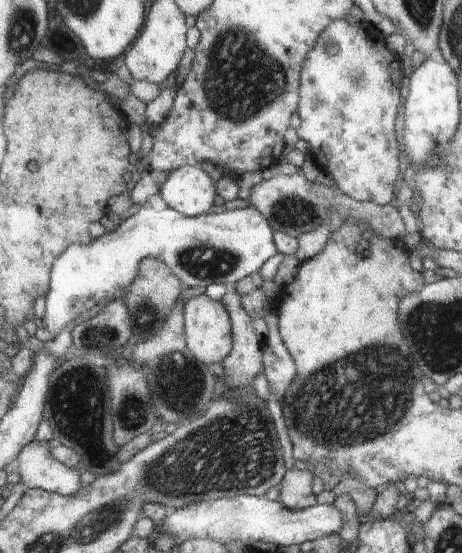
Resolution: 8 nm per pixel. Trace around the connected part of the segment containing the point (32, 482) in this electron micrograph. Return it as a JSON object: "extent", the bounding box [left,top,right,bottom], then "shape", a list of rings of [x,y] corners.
{"extent":[16,442,82,496],"shape":[[[31,442],[19,456],[16,469],[20,474],[20,481],[29,491],[30,489],[40,489],[62,496],[72,496],[82,487],[80,483],[80,469],[73,470],[65,464],[55,460],[51,448],[54,442]]]}

